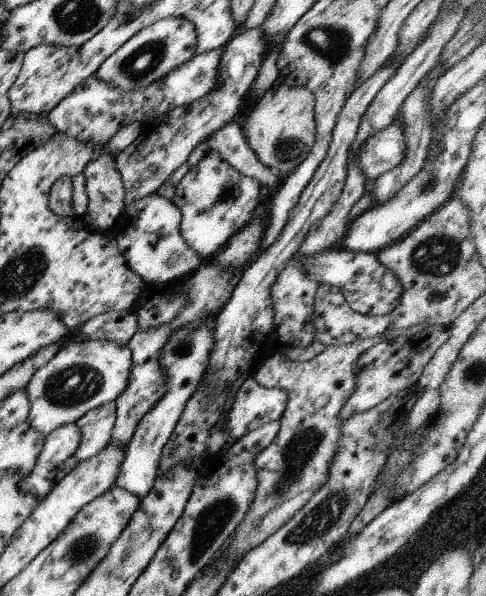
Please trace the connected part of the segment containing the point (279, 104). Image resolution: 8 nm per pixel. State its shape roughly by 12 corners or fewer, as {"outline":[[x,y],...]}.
{"outline":[[271,86],[242,127],[250,150],[289,175],[315,141],[315,98]]}

